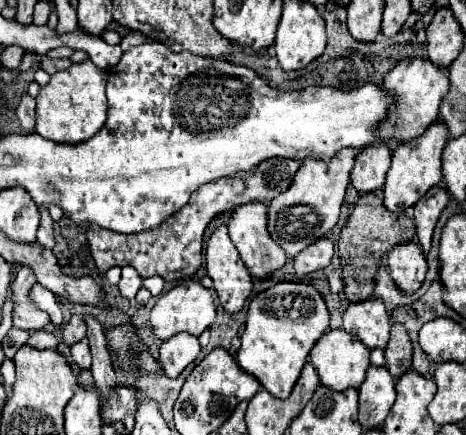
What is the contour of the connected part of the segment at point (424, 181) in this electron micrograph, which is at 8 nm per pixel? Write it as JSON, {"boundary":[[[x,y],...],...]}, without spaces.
{"boundary":[[[434,122],[426,128],[426,132],[412,142],[398,146],[392,156],[392,166],[386,174],[384,184],[384,206],[392,212],[404,212],[406,208],[414,206],[432,186],[442,180],[442,150],[448,142],[448,128],[442,122]]]}

